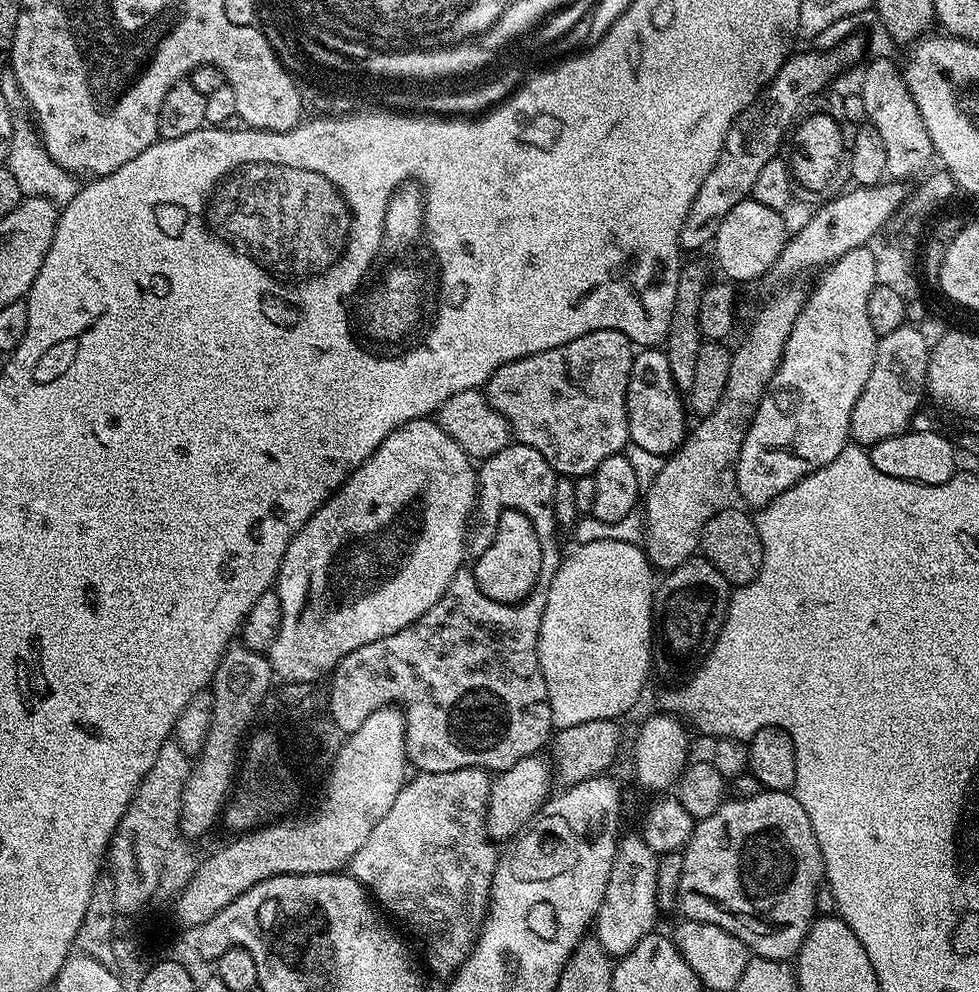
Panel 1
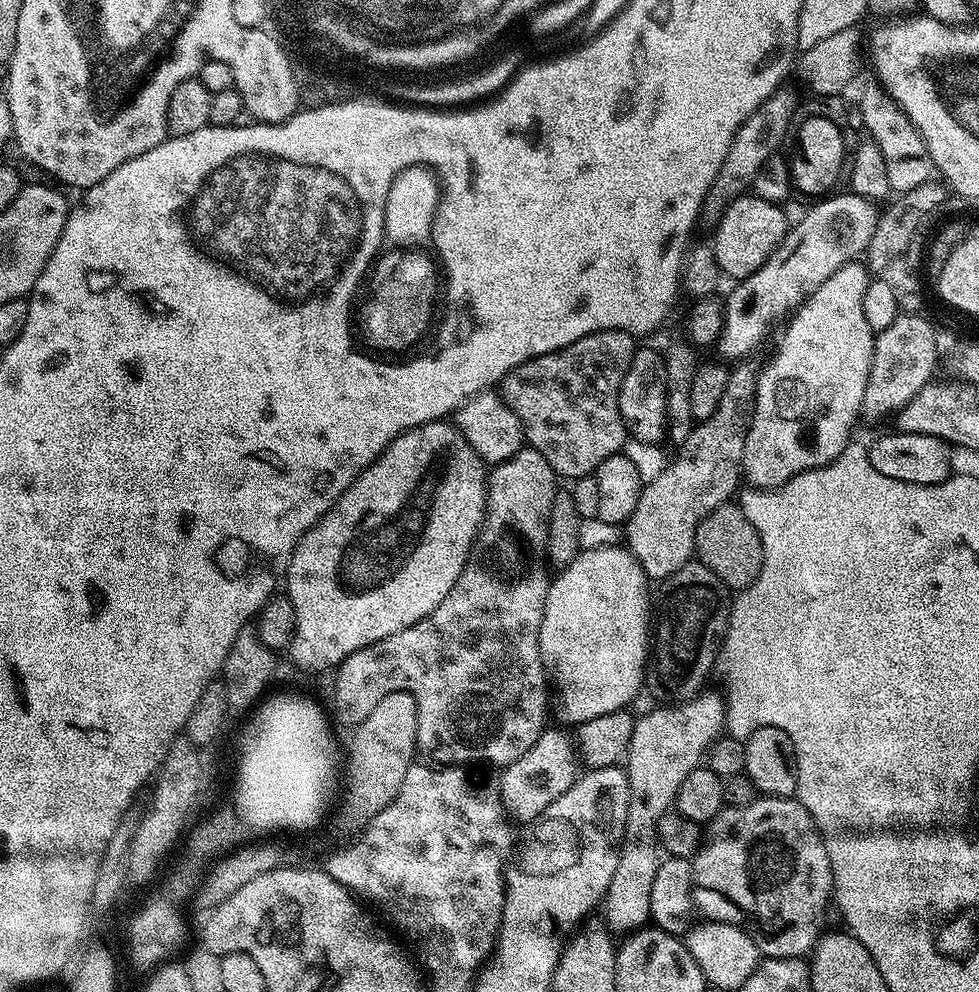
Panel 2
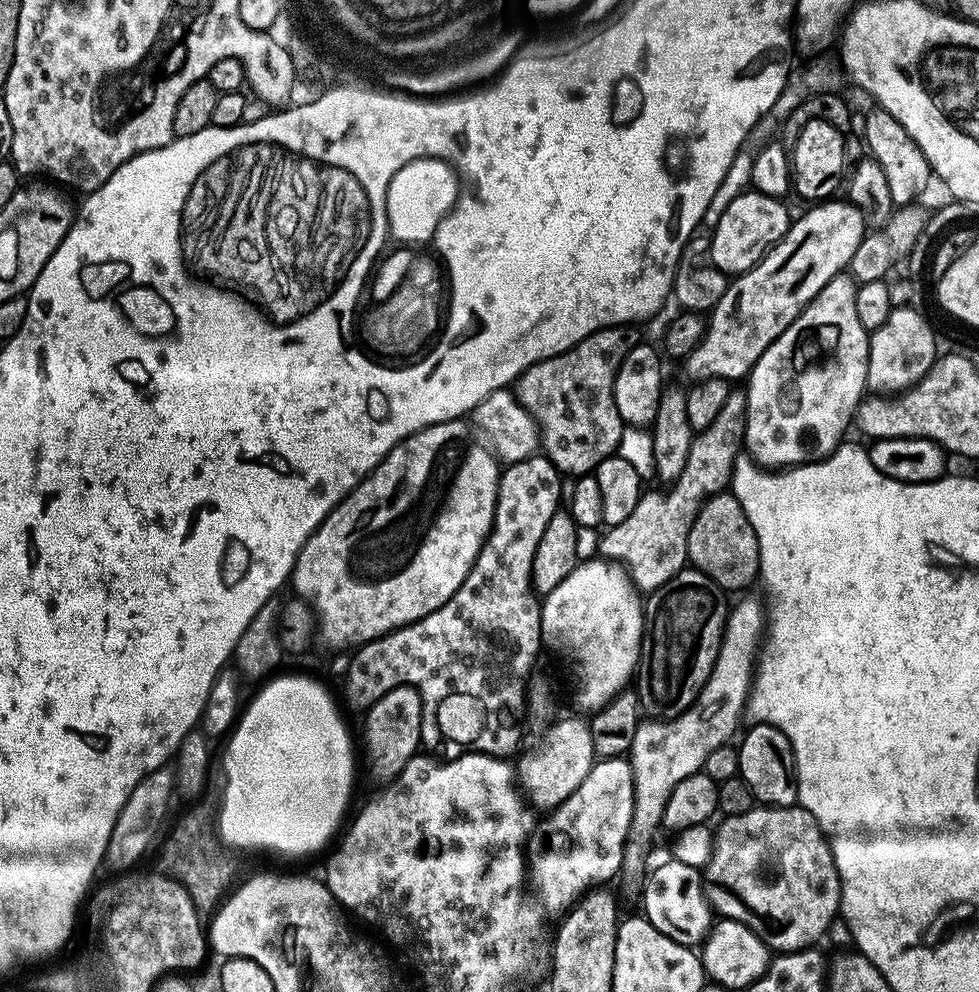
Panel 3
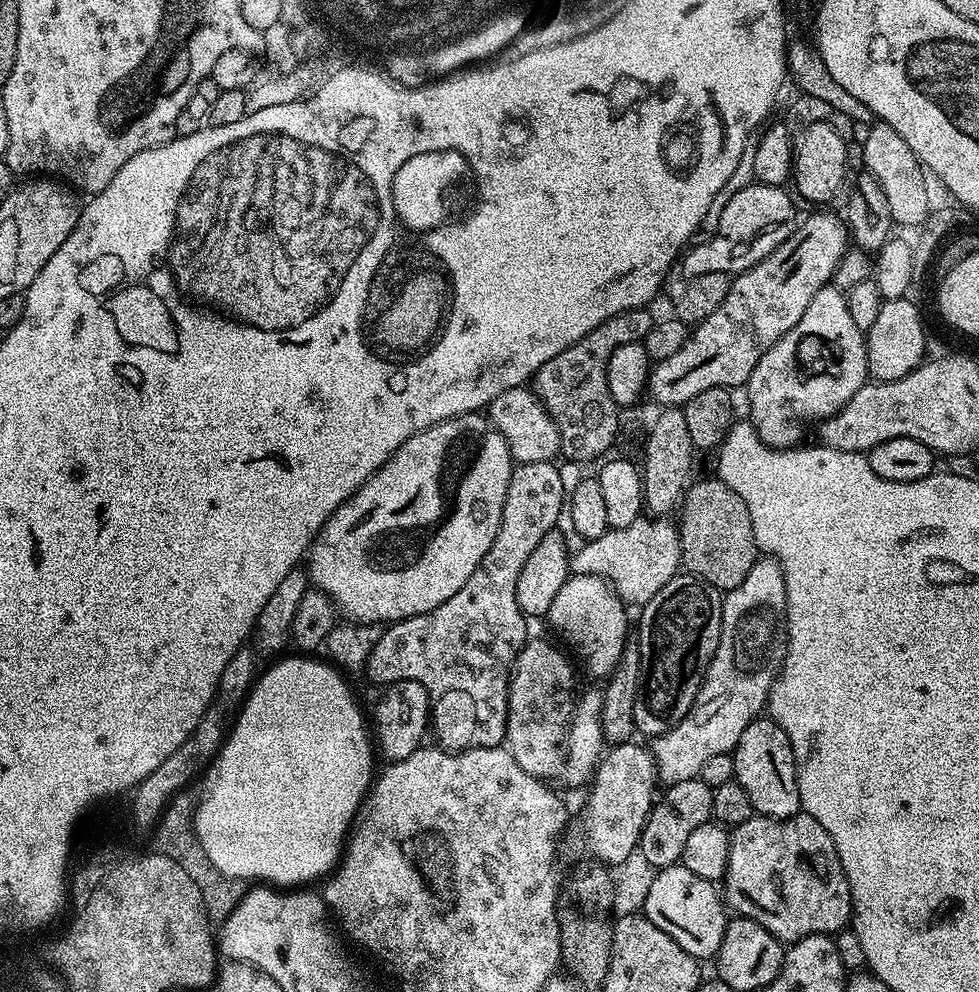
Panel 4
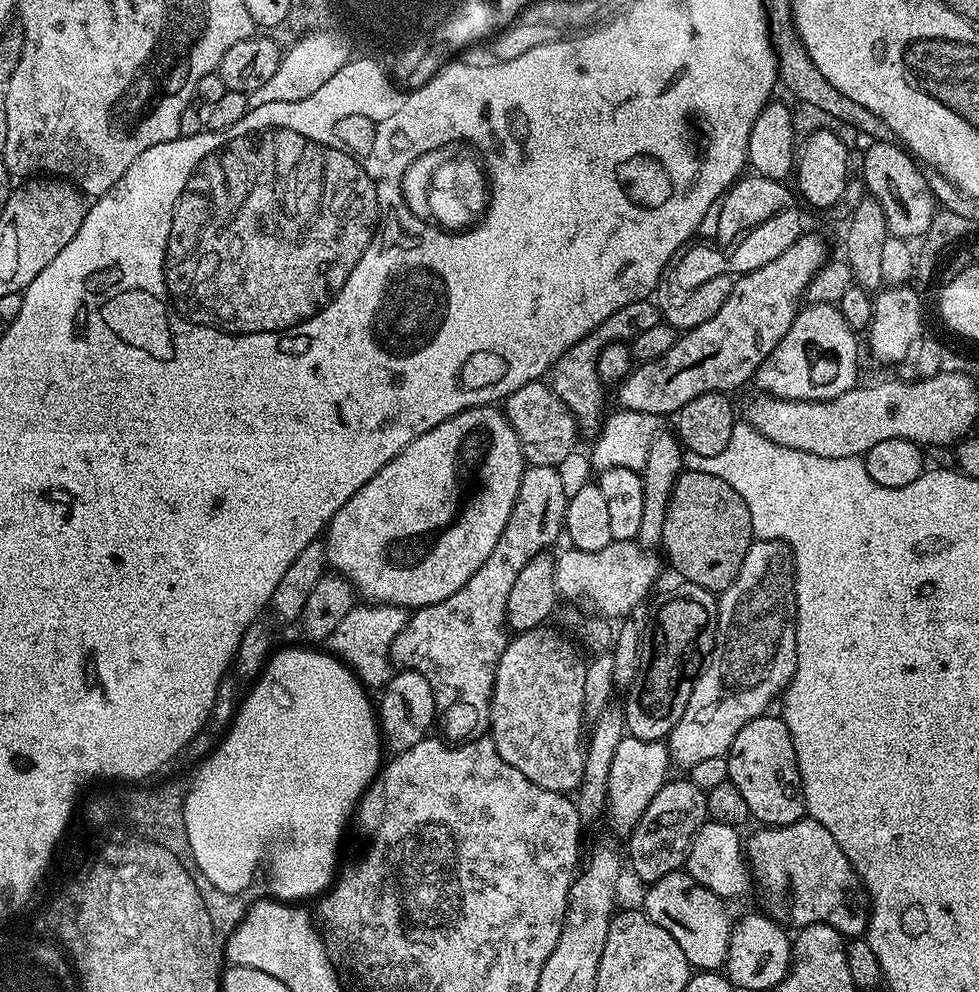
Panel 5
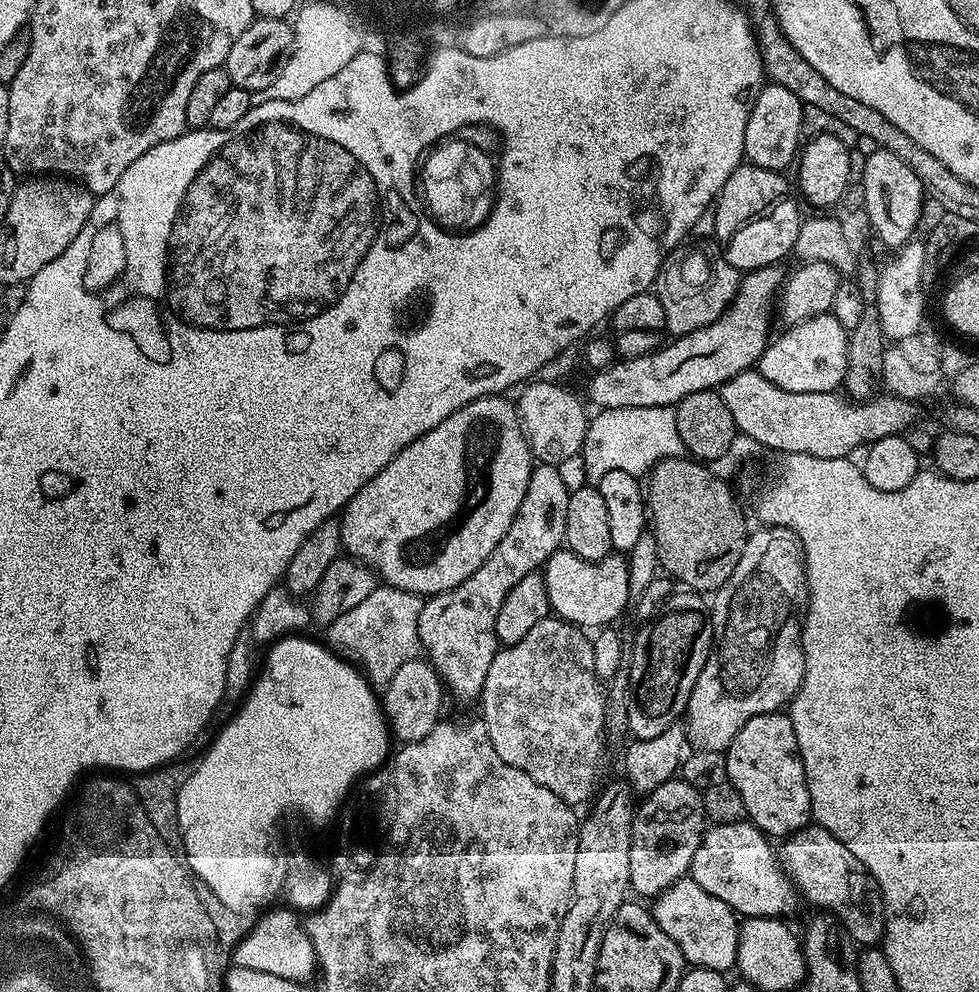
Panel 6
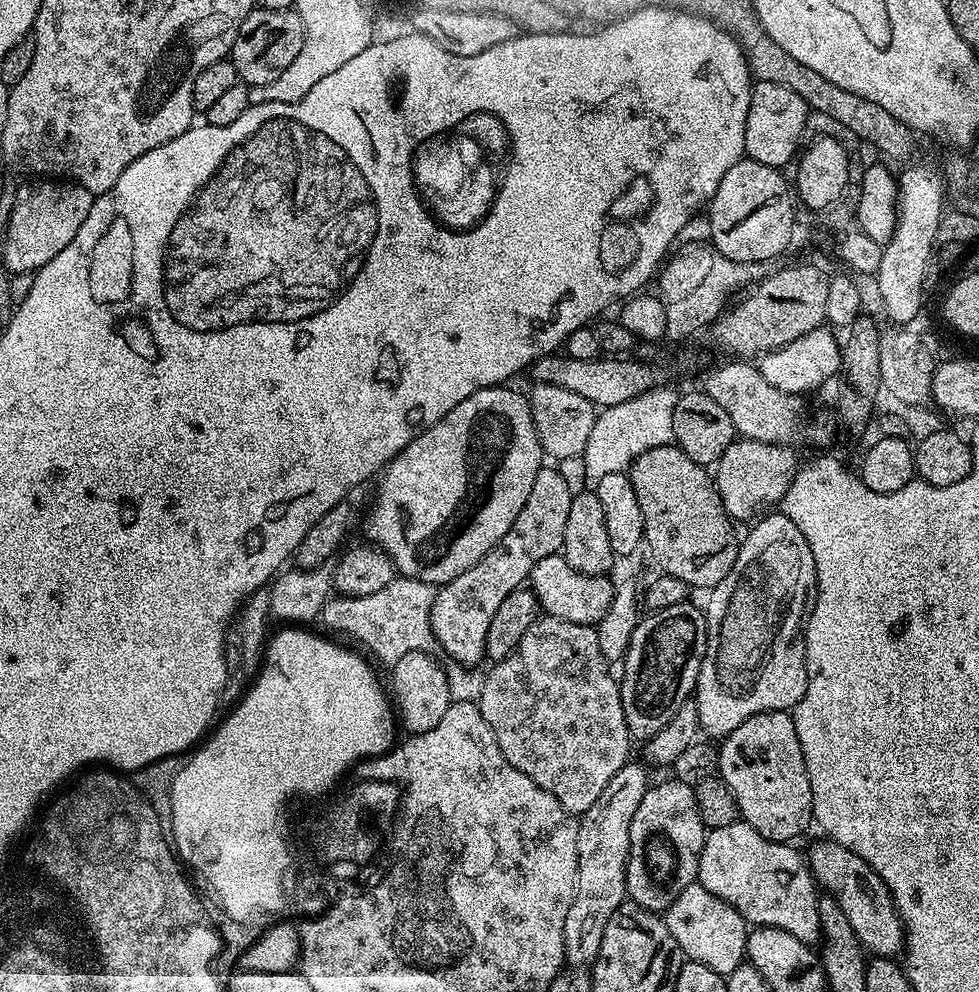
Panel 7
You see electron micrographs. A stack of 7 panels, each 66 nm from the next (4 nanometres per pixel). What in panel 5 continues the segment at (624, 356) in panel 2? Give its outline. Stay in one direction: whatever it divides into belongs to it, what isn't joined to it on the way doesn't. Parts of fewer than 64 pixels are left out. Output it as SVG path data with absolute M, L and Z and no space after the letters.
M651 299L630 302L630 306L622 306L622 310L614 310L606 322L602 322L596 327L593 335L582 338L562 358L558 358L550 369L550 387L558 398L572 411L572 417L576 419L577 429L581 433L590 432L596 434L601 429L601 423L605 419L606 409L604 410L605 385L600 383L598 378L598 354L607 344L617 342L630 342L638 334L652 329L662 323L660 309Z

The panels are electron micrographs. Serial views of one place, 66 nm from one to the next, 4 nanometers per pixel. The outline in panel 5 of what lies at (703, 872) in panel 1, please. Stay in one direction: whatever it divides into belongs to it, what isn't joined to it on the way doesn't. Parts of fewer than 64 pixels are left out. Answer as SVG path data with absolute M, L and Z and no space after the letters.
M801 818L786 826L760 826L755 830L746 840L746 859L753 881L758 888L760 884L767 915L796 924L797 929L808 924L829 924L845 938L860 938L867 933L870 901L862 894L860 875L826 826Z

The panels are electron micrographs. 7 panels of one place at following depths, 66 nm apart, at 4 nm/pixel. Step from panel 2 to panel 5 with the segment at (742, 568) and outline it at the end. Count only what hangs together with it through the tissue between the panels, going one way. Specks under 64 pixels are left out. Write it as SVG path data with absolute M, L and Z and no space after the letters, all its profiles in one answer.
M682 471L676 479L672 495L666 510L665 525L662 526L662 552L672 563L674 571L680 575L681 581L697 584L717 594L724 592L734 582L738 570L742 570L742 558L746 558L746 550L750 550L754 539L750 510L746 510L746 502L730 486L726 486L724 478L716 478L711 474Z

